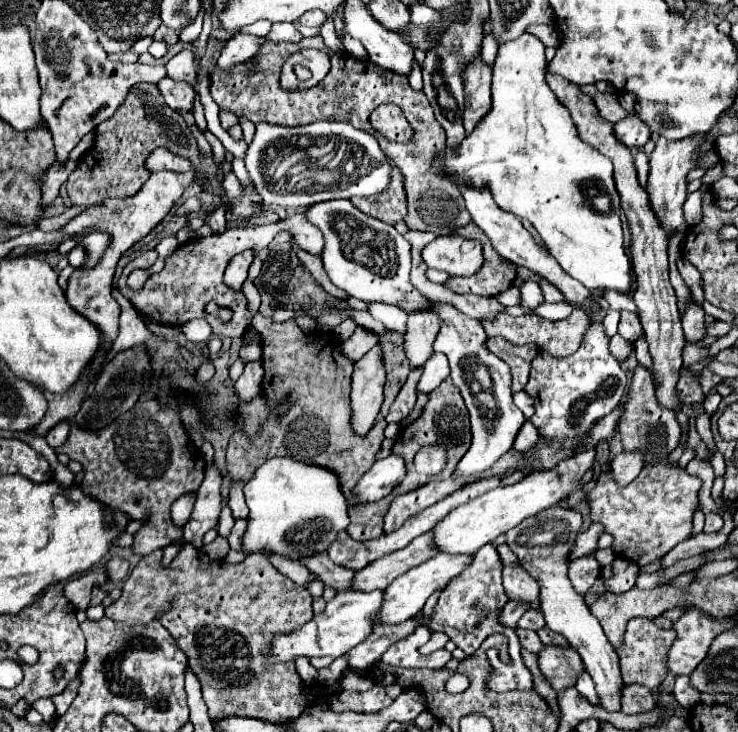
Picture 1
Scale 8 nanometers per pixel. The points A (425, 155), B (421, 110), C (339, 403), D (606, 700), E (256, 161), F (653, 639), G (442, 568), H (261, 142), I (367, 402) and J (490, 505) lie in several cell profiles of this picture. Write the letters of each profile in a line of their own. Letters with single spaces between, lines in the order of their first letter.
A B
C
D
E H
F
G
I
J

